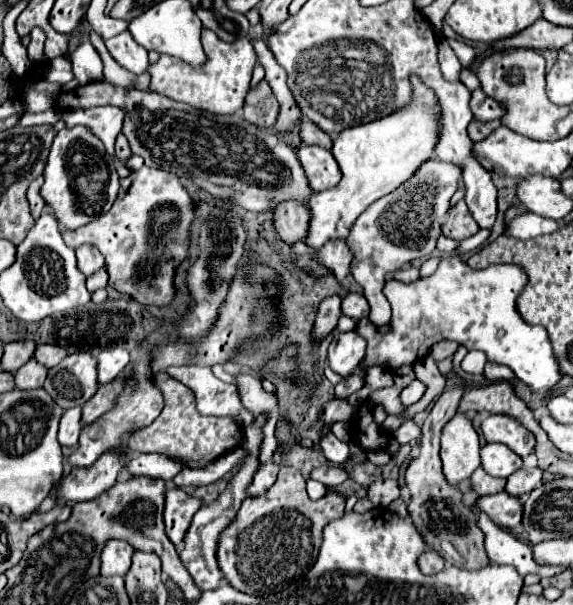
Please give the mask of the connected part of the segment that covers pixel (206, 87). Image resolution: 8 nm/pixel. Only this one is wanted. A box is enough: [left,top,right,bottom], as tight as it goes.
[147,31,255,115]

